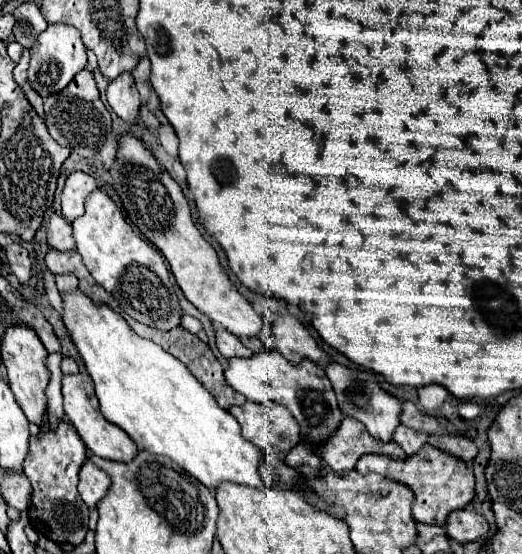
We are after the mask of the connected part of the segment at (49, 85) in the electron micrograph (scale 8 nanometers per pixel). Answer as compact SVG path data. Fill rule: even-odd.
M62 23L50 25L44 33L40 33L40 39L36 39L36 43L30 49L28 83L40 97L48 97L64 91L64 87L68 87L68 83L74 79L74 75L80 73L84 67L86 67L86 47L80 39L80 33L74 27Z

